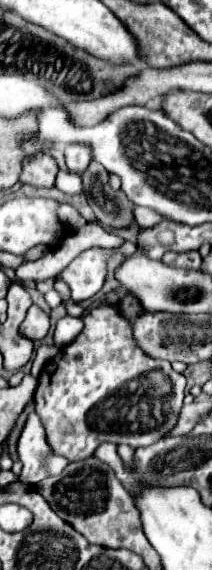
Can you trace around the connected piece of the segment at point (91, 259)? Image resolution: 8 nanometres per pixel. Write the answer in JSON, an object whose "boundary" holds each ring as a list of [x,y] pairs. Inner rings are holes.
{"boundary":[[[124,241],[120,247],[114,247],[114,249],[102,249],[102,247],[86,249],[68,267],[64,267],[58,273],[58,279],[62,279],[70,287],[72,301],[76,303],[86,301],[102,289],[106,281],[108,259],[118,253],[132,257],[136,251],[138,249],[132,241]]]}

